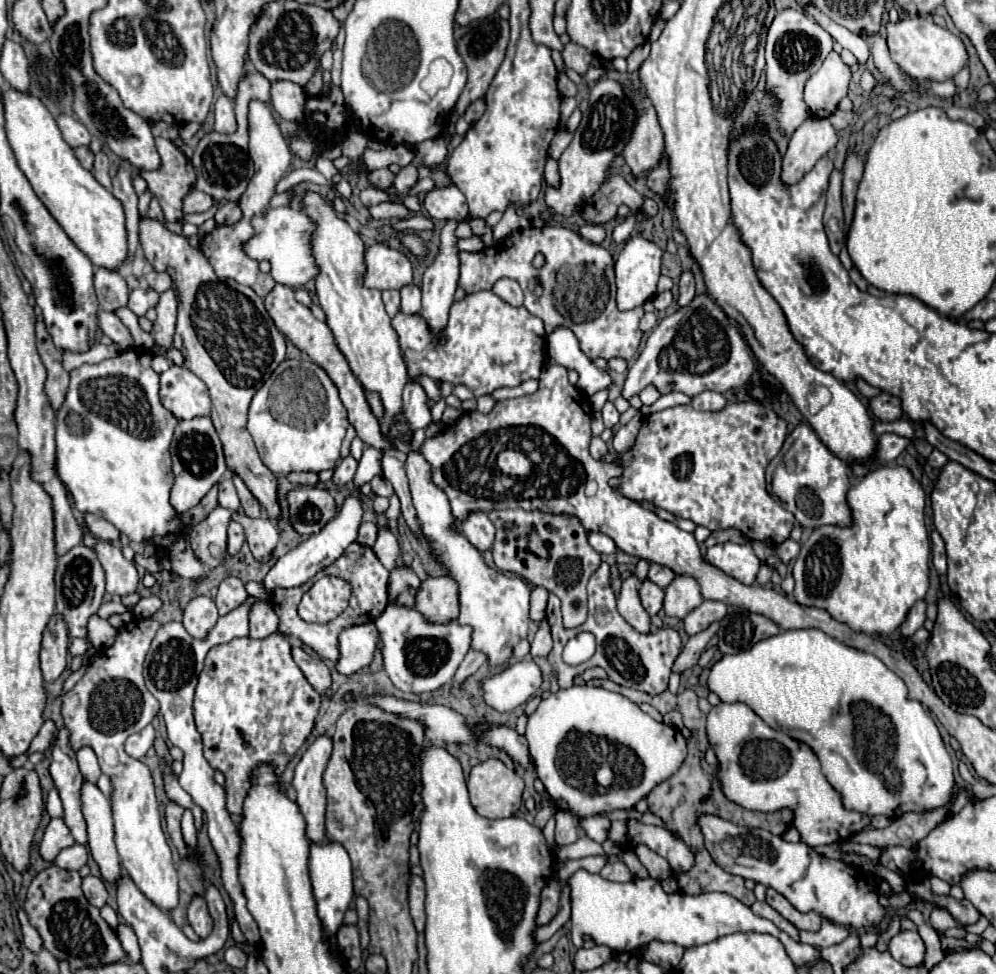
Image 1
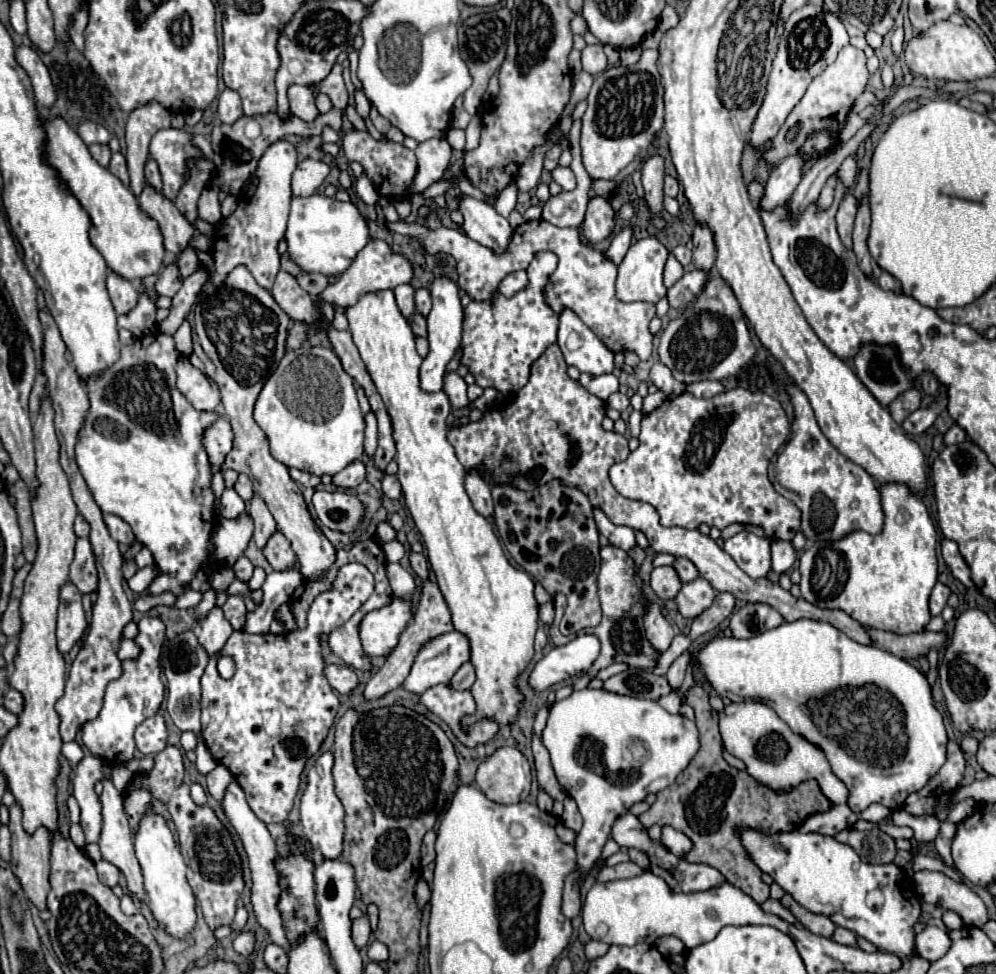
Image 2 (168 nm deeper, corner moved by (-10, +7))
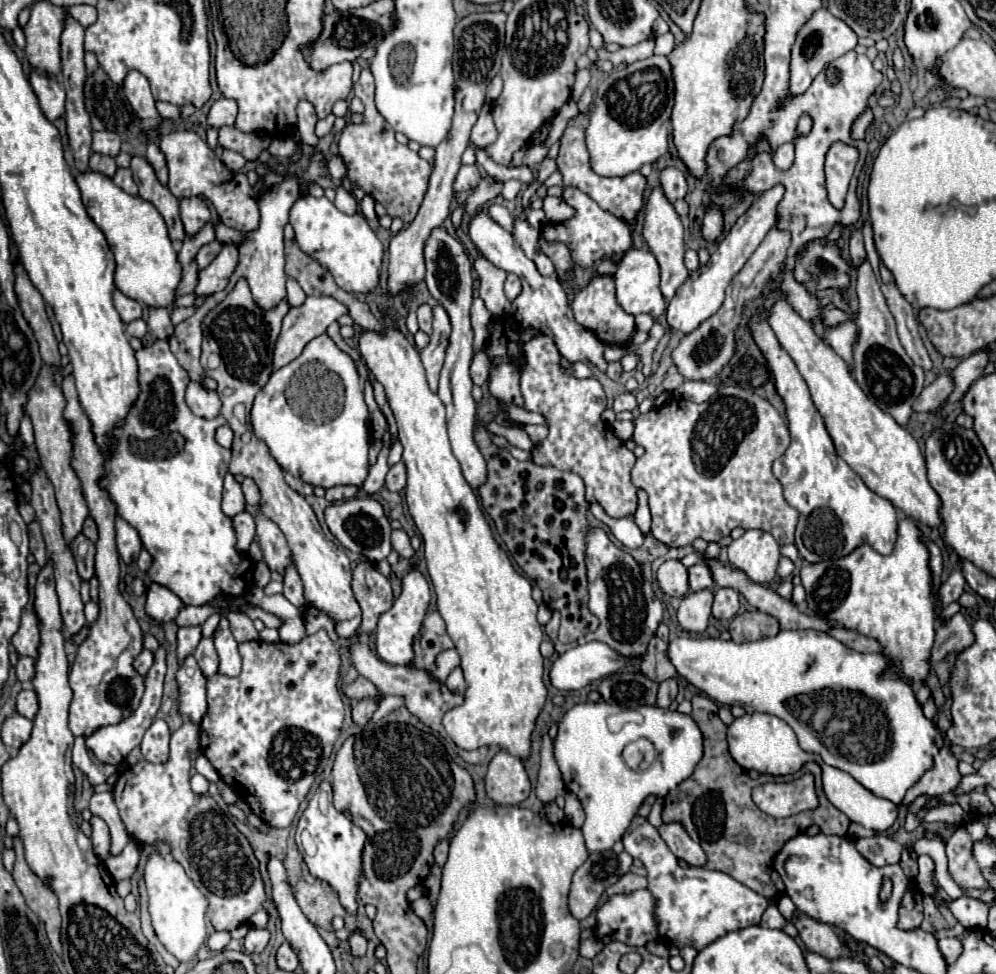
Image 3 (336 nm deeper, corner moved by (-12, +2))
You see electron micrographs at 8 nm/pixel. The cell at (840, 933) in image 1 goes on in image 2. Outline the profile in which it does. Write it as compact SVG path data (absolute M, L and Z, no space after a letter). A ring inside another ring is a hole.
M838 926L838 928L834 930L834 934L832 934L832 940L834 940L834 942L838 942L838 944L854 946L854 944L856 944L856 934L854 934L852 930L848 930L848 928Z

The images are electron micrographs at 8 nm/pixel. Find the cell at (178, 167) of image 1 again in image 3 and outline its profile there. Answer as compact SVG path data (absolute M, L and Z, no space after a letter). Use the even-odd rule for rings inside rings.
M198 197L180 199L180 217L182 217L182 223L184 223L186 235L194 237L210 221L210 209Z

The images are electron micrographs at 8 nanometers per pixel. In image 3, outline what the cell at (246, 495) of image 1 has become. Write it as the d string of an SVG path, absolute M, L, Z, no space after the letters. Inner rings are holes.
M264 515L256 517L256 541L260 543L260 549L264 553L264 561L268 563L268 567L284 575L286 567L292 565L292 551L288 547L284 533L278 529L278 525L266 519Z

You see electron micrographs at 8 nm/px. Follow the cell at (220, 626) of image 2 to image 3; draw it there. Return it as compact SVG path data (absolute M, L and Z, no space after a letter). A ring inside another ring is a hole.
M212 637L202 639L194 651L194 657L202 669L204 677L212 677L218 673L218 659L216 659L216 649L212 647Z

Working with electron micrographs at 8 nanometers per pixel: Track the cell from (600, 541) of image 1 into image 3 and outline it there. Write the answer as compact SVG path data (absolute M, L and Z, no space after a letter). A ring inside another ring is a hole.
M592 503L590 505L590 511L594 513L596 519L600 519L602 523L606 523L612 531L612 535L622 543L626 545L628 549L636 549L644 543L644 533L638 529L638 525L634 523L634 517L620 517L620 519L614 519L610 517L602 507L600 503Z

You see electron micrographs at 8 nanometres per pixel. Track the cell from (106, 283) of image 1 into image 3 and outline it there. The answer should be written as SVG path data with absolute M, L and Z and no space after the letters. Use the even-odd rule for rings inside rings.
M114 291L114 307L120 313L120 317L122 317L124 323L130 323L130 321L142 317L140 303L134 301L134 299L130 299L130 297L126 297L126 295L122 295L120 291Z

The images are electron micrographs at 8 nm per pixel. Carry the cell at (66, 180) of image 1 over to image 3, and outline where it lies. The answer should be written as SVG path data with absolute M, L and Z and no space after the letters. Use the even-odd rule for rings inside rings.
M94 171L78 173L76 183L82 193L88 217L104 233L110 251L116 257L114 283L118 291L148 307L174 307L176 289L182 279L182 267L178 263L178 253L174 251L168 237L166 223L156 207L142 197L120 191L112 179Z

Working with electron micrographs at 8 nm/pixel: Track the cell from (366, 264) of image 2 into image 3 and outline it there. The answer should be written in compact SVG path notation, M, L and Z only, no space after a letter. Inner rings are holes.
M308 297L300 307L290 307L290 311L286 313L286 317L282 321L282 331L274 343L272 367L280 369L280 367L288 365L290 361L294 361L302 353L302 349L306 347L308 341L312 341L316 335L322 335L332 321L336 321L338 317L342 317L346 313L348 313L348 309L342 303L336 303L336 299L332 299L332 297Z

